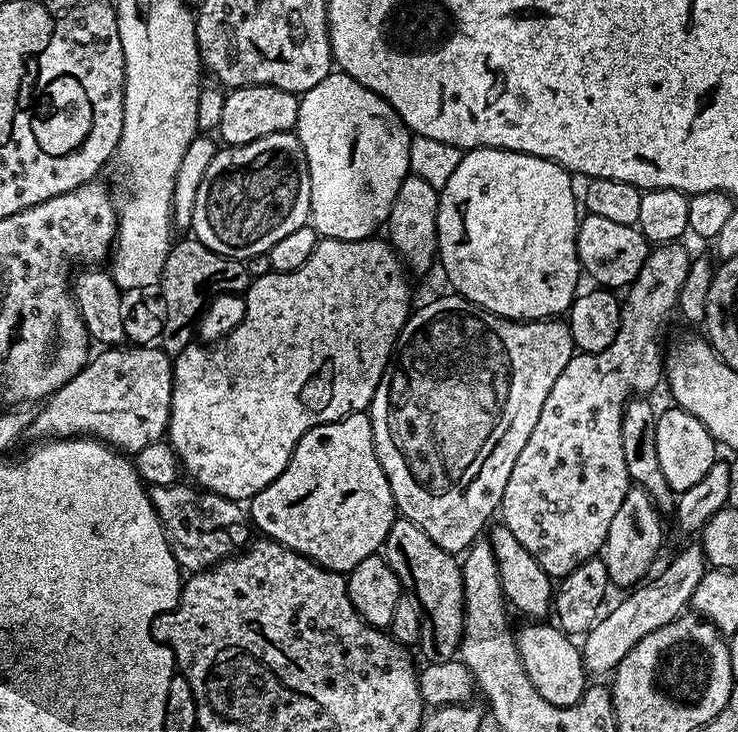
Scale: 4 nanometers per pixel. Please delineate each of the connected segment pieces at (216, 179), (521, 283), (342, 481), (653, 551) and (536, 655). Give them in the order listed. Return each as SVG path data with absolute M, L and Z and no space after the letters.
M295 131L279 132L266 134L266 138L254 142L224 146L217 151L214 162L210 162L206 175L202 177L202 186L198 186L198 202L194 202L190 232L210 250L247 262L251 256L269 253L276 242L307 225L311 214L310 170L302 142Z
M470 148L463 153L458 168L450 176L444 188L439 189L440 205L438 206L438 222L436 223L436 247L438 249L439 267L444 267L448 280L453 284L455 291L465 296L472 304L485 308L487 312L498 314L507 320L547 320L560 318L567 313L569 306L578 295L576 283L582 277L580 259L576 257L576 230L578 215L578 192L572 189L573 173L567 168L546 158L531 156L525 152L511 152L505 148Z
M367 411L352 412L340 420L309 428L294 446L286 470L252 497L250 507L251 523L255 527L257 524L267 539L277 540L285 548L307 556L331 572L350 573L362 558L377 555L390 534L390 526L398 518L398 509L390 482L376 457L371 415Z
M629 487L626 498L622 498L622 506L618 506L618 514L614 514L614 522L610 522L610 530L602 549L608 579L615 587L617 584L623 590L631 589L653 571L652 563L655 562L656 555L660 552L660 543L664 540L664 528L660 525L660 520L661 513L657 512L649 496L640 488Z
M528 622L524 629L517 631L516 646L522 666L538 694L559 708L574 706L582 698L586 687L584 658L577 641L568 633L560 631L555 623Z

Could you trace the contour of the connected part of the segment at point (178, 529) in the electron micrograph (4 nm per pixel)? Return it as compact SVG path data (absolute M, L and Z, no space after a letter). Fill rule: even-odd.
M177 482L170 486L151 486L148 488L148 497L162 522L166 542L170 546L177 564L189 573L202 572L206 568L211 568L213 564L219 564L227 556L241 551L249 543L250 520L245 509L243 512L240 509L243 507L235 500L219 496L217 492L209 492L188 482Z

